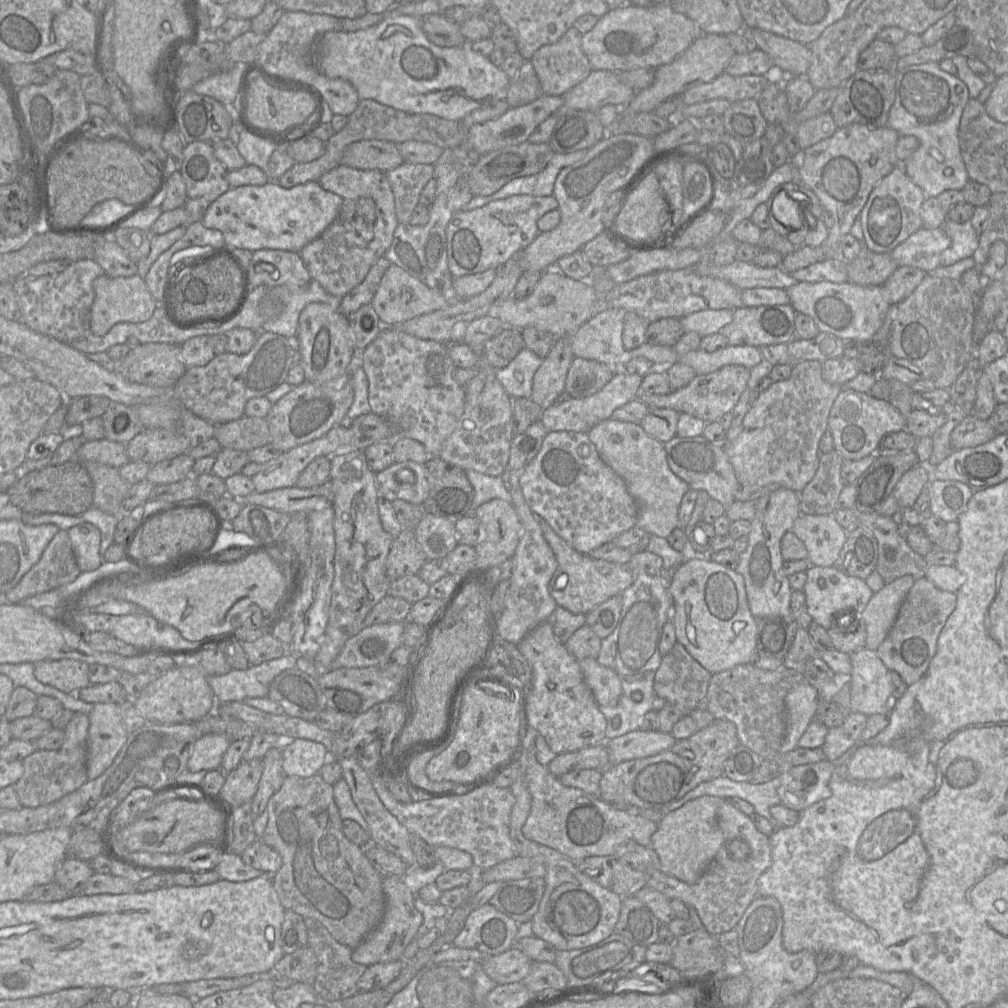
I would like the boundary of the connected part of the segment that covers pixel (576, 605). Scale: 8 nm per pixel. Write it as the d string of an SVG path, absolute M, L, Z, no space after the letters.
M535 513L533 516L558 563L557 570L549 582L549 592L557 606L573 614L586 615L611 597L622 594L633 584L634 572L628 565L593 559L589 554L577 552L560 538L541 516Z

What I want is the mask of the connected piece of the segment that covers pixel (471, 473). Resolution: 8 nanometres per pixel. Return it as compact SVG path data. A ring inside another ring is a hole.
M465 470L474 489L474 497L469 514L475 514L477 508L490 500L501 499L512 503L512 497L506 489L501 476L488 476L475 470Z

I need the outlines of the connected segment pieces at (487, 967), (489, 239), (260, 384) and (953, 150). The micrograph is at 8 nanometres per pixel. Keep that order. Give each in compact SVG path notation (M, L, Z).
M517 947L487 957L482 964L485 973L497 984L521 982L529 973L532 960Z
M513 195L480 208L455 212L446 228L448 269L452 277L497 269L516 257L540 233L538 220L558 206L553 195Z
M261 331L256 343L246 354L230 352L216 355L204 366L188 367L185 373L172 386L172 395L197 417L214 425L236 420L244 415L244 408L251 398L262 397L286 382L292 366L299 361L296 339L288 339L280 334Z
M936 62L911 65L894 73L895 101L889 112L887 127L896 130L900 136L915 136L920 142L917 150L902 162L903 170L927 197L937 197L946 190L962 190L970 181L958 139L960 119L970 99L966 84L957 76L941 70Z

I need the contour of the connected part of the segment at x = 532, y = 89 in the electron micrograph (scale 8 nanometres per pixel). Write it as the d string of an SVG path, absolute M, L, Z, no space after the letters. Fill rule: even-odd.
M523 60L516 76L511 80L505 100L510 107L519 107L536 100L542 94L531 60Z

